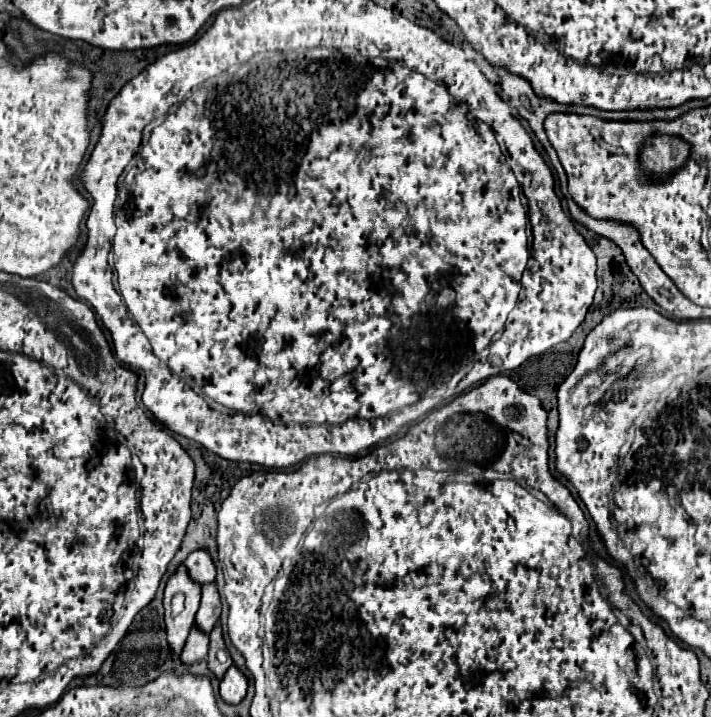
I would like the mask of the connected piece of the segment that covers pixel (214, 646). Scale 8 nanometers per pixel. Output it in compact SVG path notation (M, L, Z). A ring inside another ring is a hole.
M217 625L211 631L211 645L209 645L209 655L207 655L207 663L209 663L209 671L215 673L215 677L221 681L223 675L227 673L227 669L233 665L229 651L225 649L225 641L221 635L221 625Z

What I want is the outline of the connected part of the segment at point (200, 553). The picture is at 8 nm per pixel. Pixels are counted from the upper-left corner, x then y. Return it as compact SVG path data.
M203 549L193 551L193 553L187 557L185 567L187 567L189 577L191 577L195 583L199 583L199 585L207 585L207 583L213 583L213 581L215 581L215 563L211 561L209 553L203 551Z

